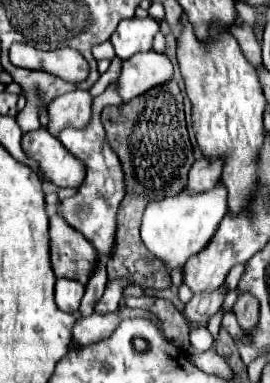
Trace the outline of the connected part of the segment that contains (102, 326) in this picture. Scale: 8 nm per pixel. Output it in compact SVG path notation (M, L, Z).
M119 306L115 312L109 312L109 314L97 314L95 312L91 316L79 318L75 328L73 328L73 340L77 344L91 344L91 342L105 340L115 330L115 326L119 326L119 322L123 322L127 318L147 318L147 320L155 322L157 328L161 328L159 320L151 312L131 310L127 306Z

